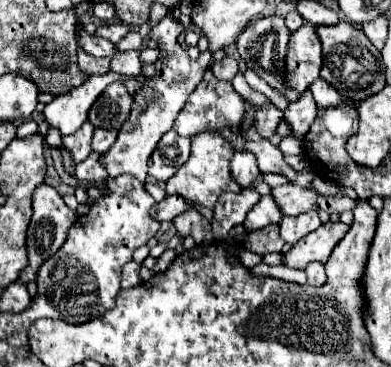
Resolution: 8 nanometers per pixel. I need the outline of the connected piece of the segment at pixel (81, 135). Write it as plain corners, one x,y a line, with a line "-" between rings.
87,121
73,135
67,135
63,139
63,145
73,153
73,161
75,163
81,163
91,153
91,137
93,137
93,131
95,131
95,127

